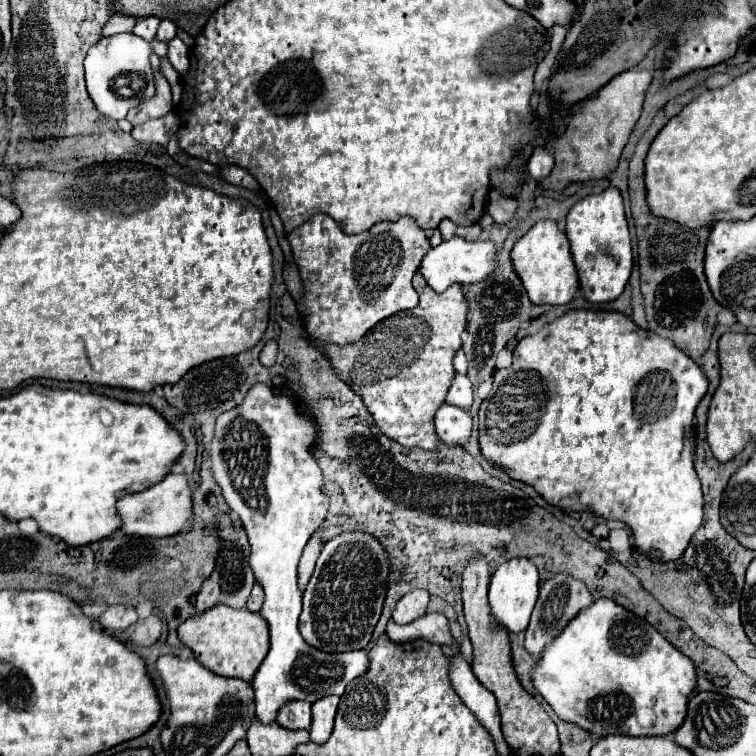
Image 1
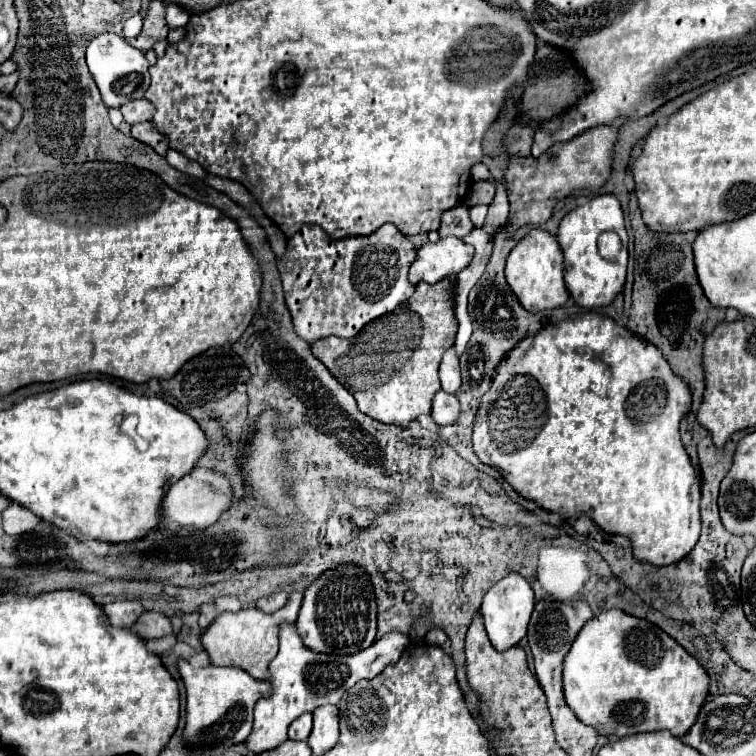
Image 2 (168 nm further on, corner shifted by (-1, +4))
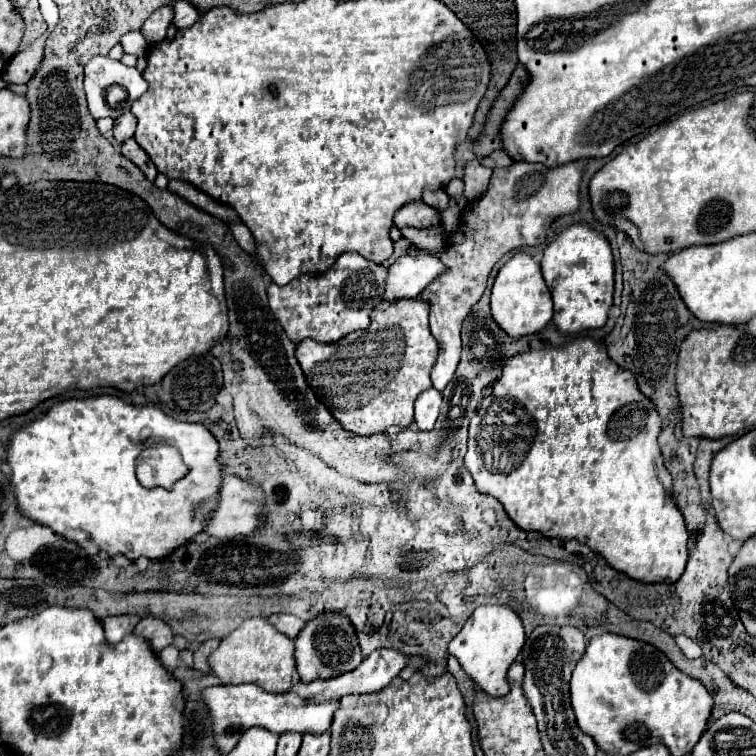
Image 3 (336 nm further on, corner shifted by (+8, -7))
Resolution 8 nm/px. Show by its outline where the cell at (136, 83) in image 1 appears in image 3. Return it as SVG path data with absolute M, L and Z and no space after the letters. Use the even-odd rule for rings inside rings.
M94 56L84 66L84 90L86 90L88 110L96 120L106 116L118 118L130 108L130 104L136 98L140 98L148 90L148 82L142 78L142 74L136 68L124 66L120 60L112 60L108 56ZM112 84L118 84L128 92L128 98L120 110L112 110L104 100L104 92Z

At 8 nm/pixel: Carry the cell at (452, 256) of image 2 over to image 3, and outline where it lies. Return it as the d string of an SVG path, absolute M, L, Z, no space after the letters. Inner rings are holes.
M422 250L416 254L404 254L390 266L384 300L394 302L398 298L416 298L432 280L436 280L436 276L444 272L446 268L436 254Z

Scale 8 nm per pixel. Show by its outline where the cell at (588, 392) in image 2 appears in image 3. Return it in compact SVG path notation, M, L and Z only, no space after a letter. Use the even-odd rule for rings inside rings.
M578 336L570 340L564 346L552 346L552 348L540 348L540 350L528 350L522 354L516 354L506 360L506 366L502 370L502 376L494 382L494 396L500 400L492 400L490 406L484 410L478 410L476 416L470 420L470 438L468 438L468 452L464 456L464 466L470 470L476 488L484 494L492 494L498 498L506 510L506 514L516 520L516 524L522 530L534 530L548 538L576 538L578 542L590 546L594 552L600 552L608 564L624 572L626 576L642 582L676 582L688 560L688 528L684 524L684 516L680 516L680 508L676 508L676 500L672 500L672 476L664 468L658 434L662 428L660 414L656 412L656 406L652 406L652 400L648 400L632 376L630 370L620 368L614 360L610 360L608 350L604 344L594 342L588 336Z

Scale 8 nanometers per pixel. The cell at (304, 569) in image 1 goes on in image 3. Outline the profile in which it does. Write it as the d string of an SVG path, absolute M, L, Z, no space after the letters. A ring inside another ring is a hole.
M246 618L236 630L232 630L226 638L220 640L220 646L208 656L208 664L214 676L220 678L222 684L242 684L250 682L266 692L288 692L292 686L292 674L294 674L294 640L278 632L272 624L268 624L266 618Z

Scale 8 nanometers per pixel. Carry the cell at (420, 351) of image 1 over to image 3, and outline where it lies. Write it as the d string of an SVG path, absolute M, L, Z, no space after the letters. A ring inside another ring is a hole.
M404 298L392 304L382 302L372 310L372 322L366 330L356 330L336 344L320 344L306 338L296 346L296 358L308 384L346 430L354 434L378 434L390 426L406 428L414 424L414 402L432 386L430 370L438 356L438 344L428 326L428 308L430 304L422 298Z

